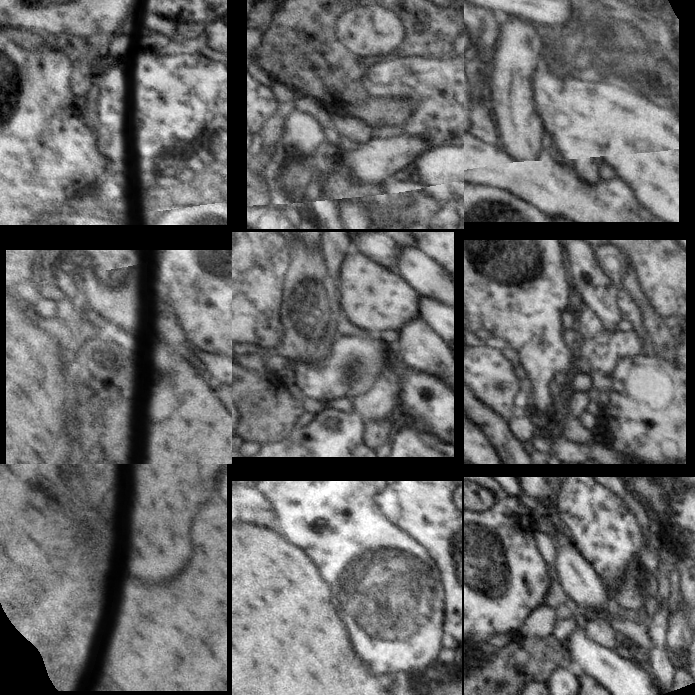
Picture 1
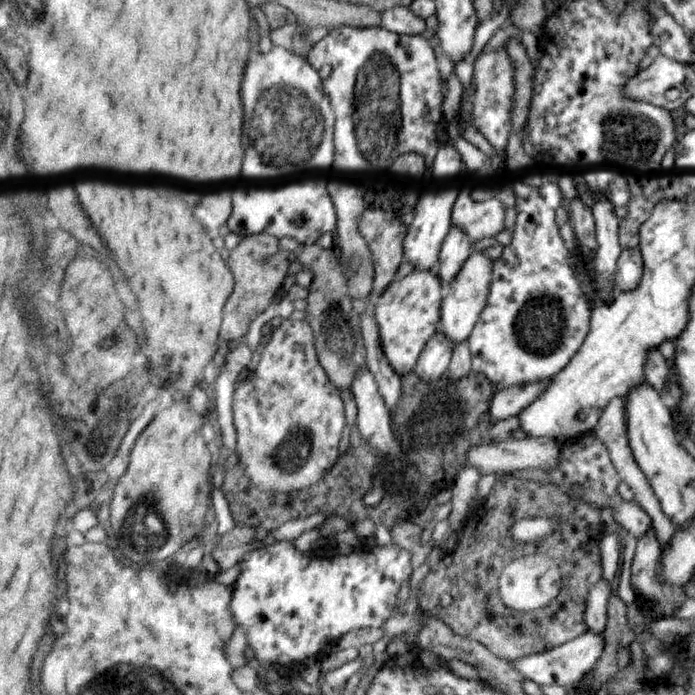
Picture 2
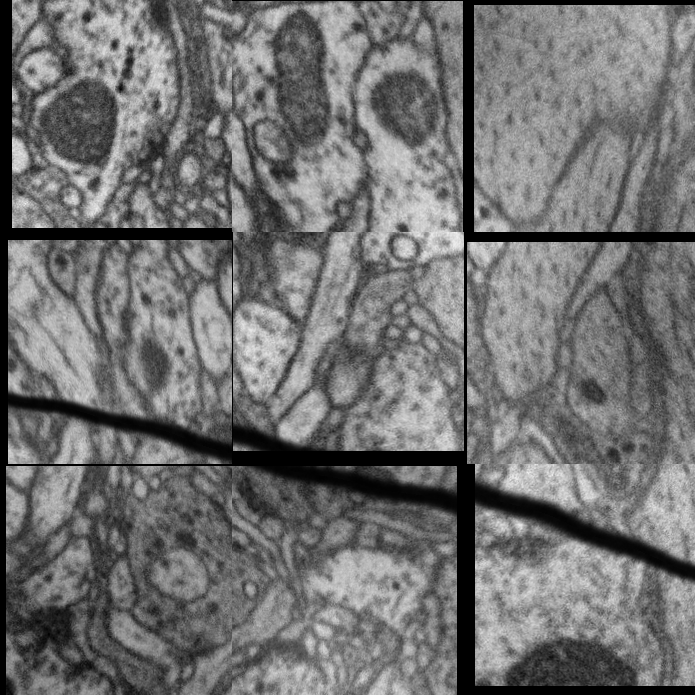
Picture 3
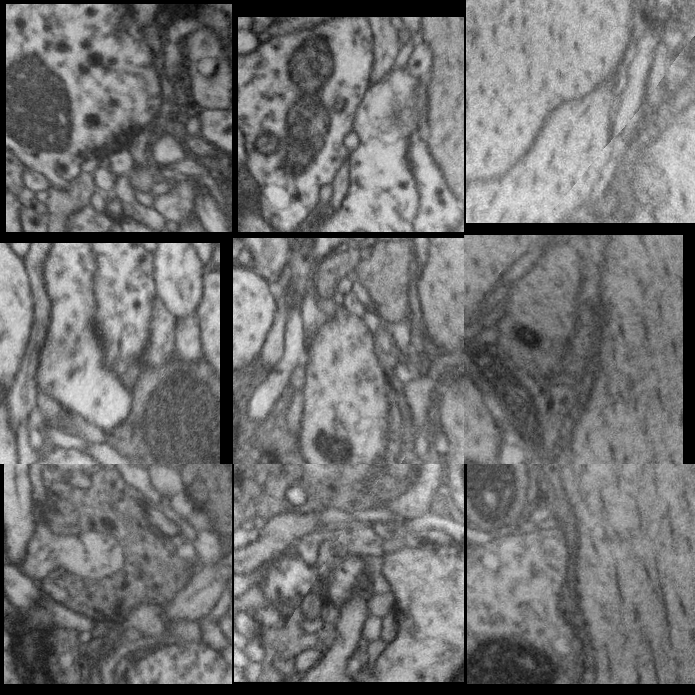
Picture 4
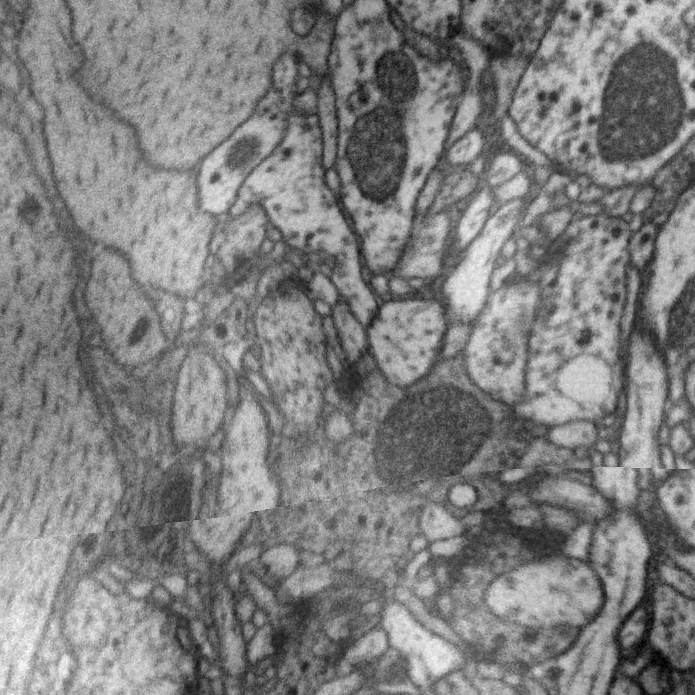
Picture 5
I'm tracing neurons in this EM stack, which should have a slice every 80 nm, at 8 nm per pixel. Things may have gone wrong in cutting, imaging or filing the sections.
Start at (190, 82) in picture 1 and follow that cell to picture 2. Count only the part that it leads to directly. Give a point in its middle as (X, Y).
(294, 606)

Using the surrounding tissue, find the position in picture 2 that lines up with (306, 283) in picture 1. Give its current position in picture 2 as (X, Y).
(352, 369)

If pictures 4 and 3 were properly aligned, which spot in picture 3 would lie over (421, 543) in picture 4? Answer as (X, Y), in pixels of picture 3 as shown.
(495, 544)

